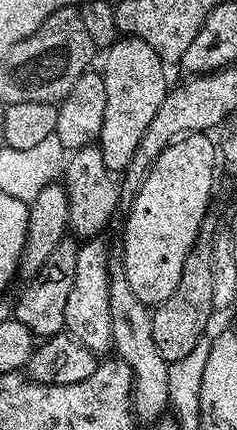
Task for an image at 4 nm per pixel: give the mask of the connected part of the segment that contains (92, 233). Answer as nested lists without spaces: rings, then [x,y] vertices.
[[[99,145],[83,146],[81,150],[73,150],[67,155],[62,171],[62,185],[68,191],[68,225],[77,239],[87,240],[105,232],[112,222],[116,208],[120,204],[121,187],[114,179],[113,171],[106,168],[106,160],[102,160]]]

